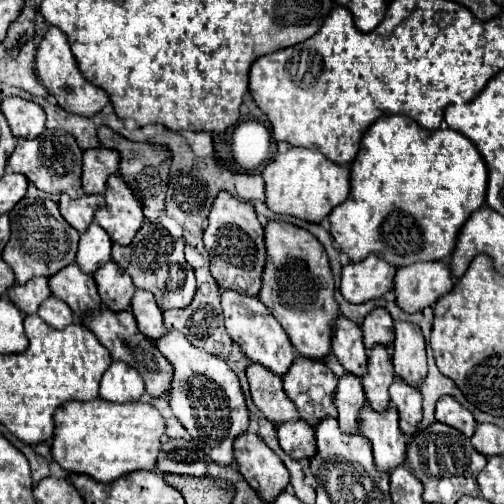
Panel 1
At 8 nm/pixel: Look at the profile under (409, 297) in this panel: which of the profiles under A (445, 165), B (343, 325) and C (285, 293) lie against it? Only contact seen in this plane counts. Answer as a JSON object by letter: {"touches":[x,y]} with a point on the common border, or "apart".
{"A":{"touches":[422,261]},"B":"apart","C":"apart"}

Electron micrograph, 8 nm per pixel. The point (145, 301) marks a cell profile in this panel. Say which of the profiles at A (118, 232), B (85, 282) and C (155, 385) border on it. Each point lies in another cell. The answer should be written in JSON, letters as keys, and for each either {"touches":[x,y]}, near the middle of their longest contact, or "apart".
{"A":"apart","B":"apart","C":{"touches":[139,328]}}

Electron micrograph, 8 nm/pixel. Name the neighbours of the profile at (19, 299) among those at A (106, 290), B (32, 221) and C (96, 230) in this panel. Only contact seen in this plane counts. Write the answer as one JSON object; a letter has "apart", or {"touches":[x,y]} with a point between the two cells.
{"A":"apart","B":{"touches":[31,278]},"C":"apart"}

